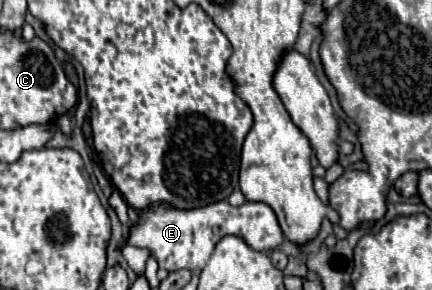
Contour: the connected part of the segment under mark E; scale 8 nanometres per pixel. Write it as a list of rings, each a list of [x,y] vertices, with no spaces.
[[[216,201],[212,205],[190,211],[180,211],[164,205],[142,213],[138,223],[130,227],[130,243],[136,247],[148,247],[150,253],[156,257],[158,265],[168,271],[176,269],[200,271],[212,255],[212,239],[216,245],[224,235],[244,237],[244,241],[256,251],[272,251],[280,247],[284,241],[284,233],[278,225],[272,207],[256,201],[246,201],[240,207],[232,207],[228,201]]]

